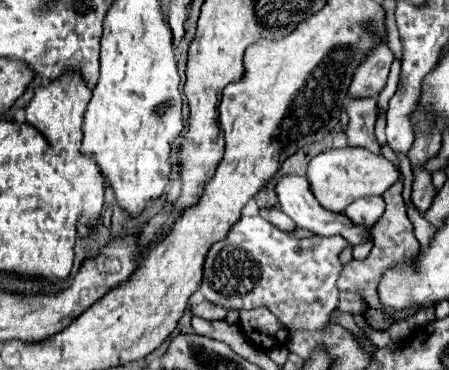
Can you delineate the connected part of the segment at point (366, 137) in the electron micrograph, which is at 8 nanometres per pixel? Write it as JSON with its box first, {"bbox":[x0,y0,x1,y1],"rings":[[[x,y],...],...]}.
{"bbox":[348,98,380,154],"rings":[[[364,98],[364,100],[352,100],[348,106],[348,146],[362,146],[370,152],[378,154],[380,144],[374,136],[374,124],[378,116],[376,98]]]}

